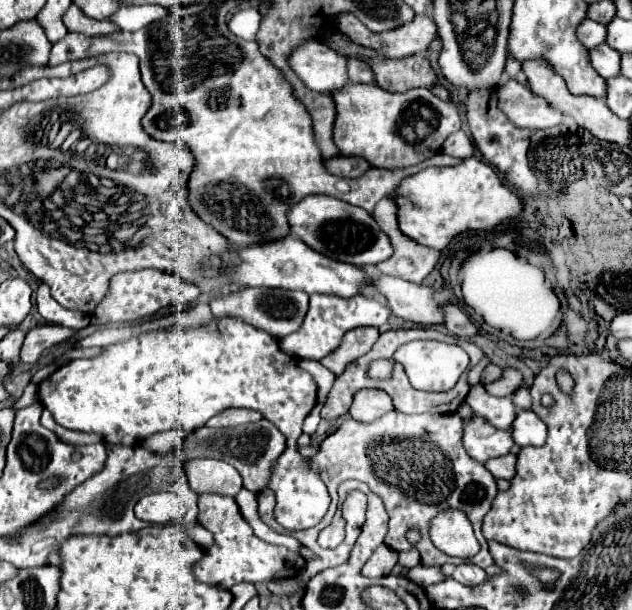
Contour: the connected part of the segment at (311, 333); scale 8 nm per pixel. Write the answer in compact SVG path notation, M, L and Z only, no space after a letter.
M313 295L309 301L309 311L303 319L303 325L293 331L291 335L283 337L279 343L289 351L289 355L297 359L323 359L331 351L335 351L341 345L341 339L347 331L357 329L357 327L381 327L387 317L389 317L389 307L383 303L365 297L365 295L355 295L355 297L335 297L335 295Z

